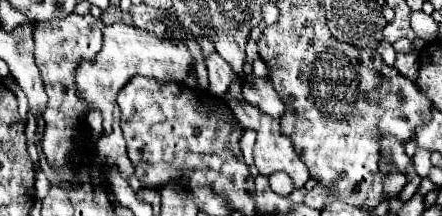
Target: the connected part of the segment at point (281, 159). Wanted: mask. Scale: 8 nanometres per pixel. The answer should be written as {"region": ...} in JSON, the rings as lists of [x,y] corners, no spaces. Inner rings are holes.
{"region":[[[225,93],[225,101],[229,103],[229,107],[233,109],[237,121],[243,125],[243,127],[249,127],[249,129],[255,129],[257,131],[257,143],[255,143],[255,167],[259,169],[261,175],[271,175],[271,173],[277,173],[277,171],[283,171],[287,173],[291,179],[293,179],[293,185],[295,189],[301,189],[307,179],[309,179],[309,171],[305,169],[305,163],[297,157],[297,153],[293,151],[293,143],[289,141],[289,137],[285,137],[281,131],[279,131],[279,121],[261,113],[259,109],[255,109],[253,105],[249,105],[247,101],[243,103],[237,103],[233,101],[233,97],[229,93]]]}

